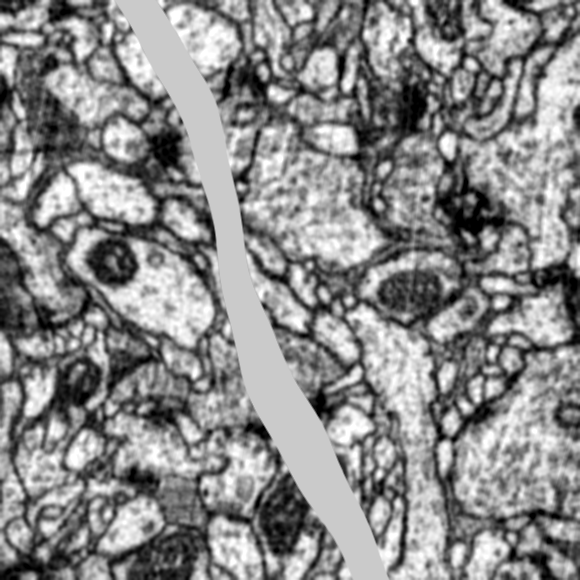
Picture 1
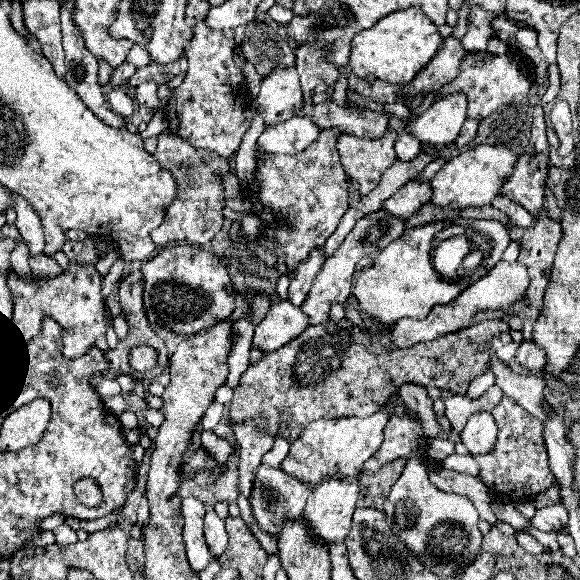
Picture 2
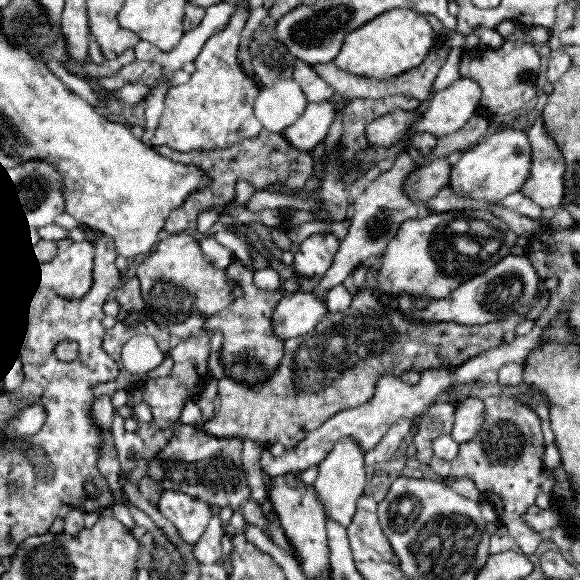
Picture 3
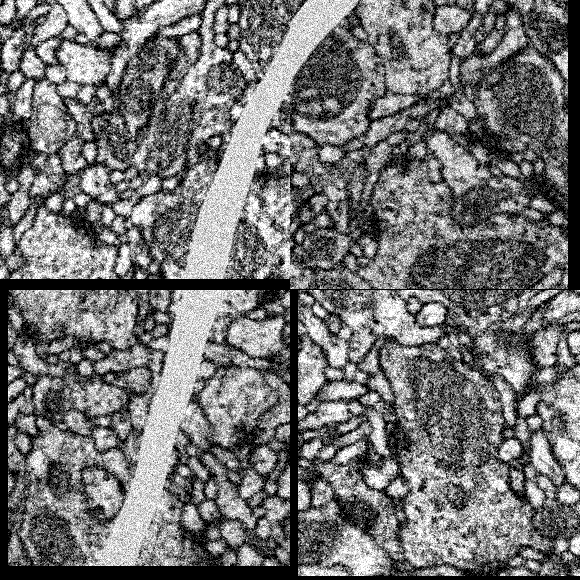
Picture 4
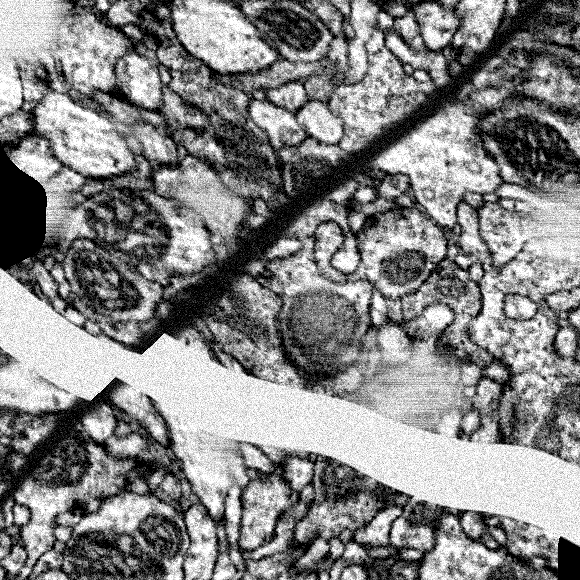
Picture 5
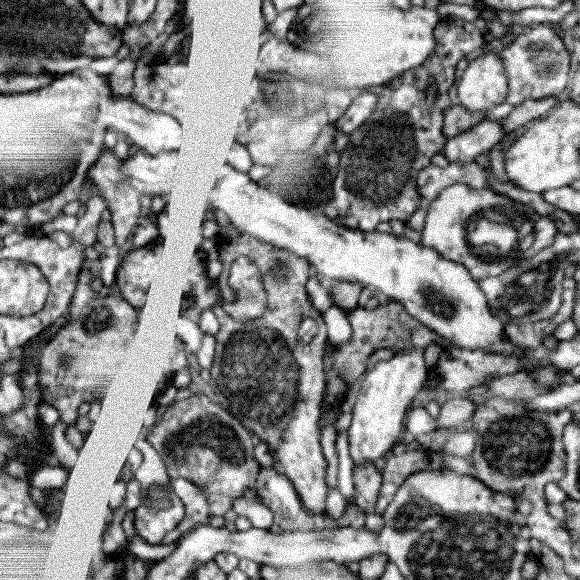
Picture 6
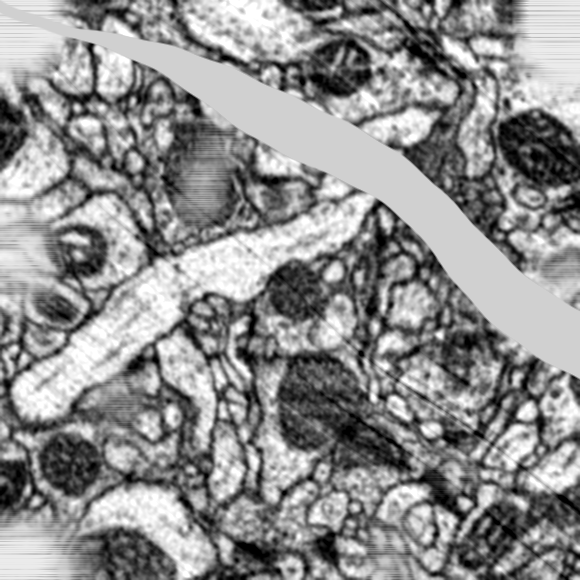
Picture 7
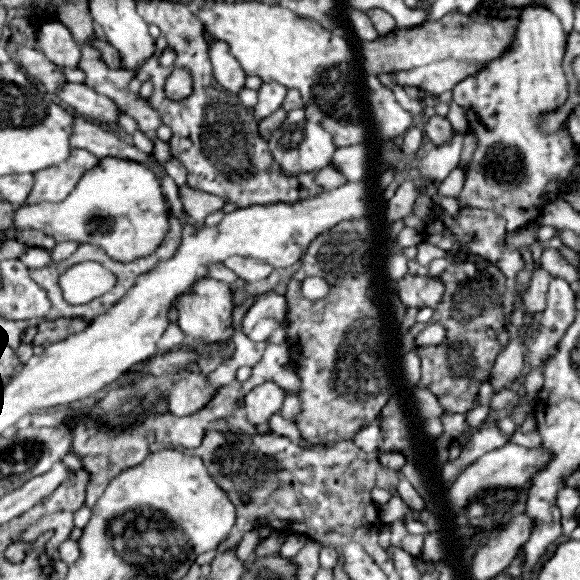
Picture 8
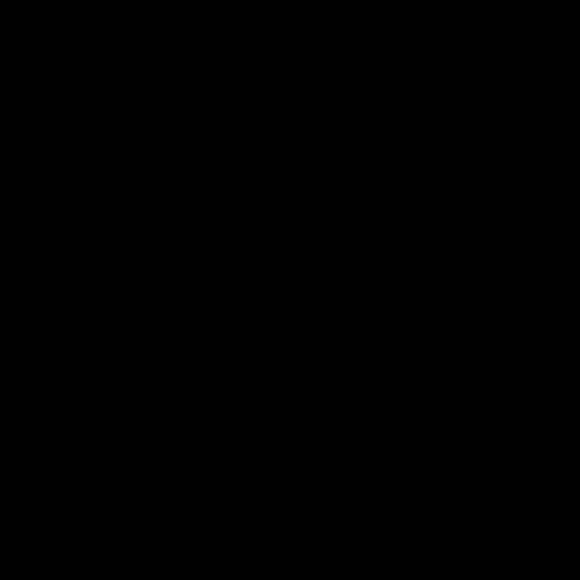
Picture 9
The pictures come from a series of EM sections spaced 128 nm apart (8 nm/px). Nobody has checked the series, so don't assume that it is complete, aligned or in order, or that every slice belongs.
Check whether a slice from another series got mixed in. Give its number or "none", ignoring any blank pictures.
4

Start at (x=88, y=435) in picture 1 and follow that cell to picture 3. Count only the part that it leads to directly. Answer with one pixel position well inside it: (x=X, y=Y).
(x=469, y=415)

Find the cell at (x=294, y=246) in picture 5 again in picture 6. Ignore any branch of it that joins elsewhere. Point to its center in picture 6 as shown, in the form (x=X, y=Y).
(x=337, y=327)

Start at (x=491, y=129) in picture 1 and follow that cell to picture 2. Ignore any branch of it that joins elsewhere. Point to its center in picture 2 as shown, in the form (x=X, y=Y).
(x=80, y=76)

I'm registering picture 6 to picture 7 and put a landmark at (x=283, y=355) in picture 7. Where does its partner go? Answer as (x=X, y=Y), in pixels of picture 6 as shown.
(x=291, y=328)

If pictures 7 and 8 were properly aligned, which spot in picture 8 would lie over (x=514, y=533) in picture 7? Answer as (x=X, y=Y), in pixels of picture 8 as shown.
(x=504, y=513)

